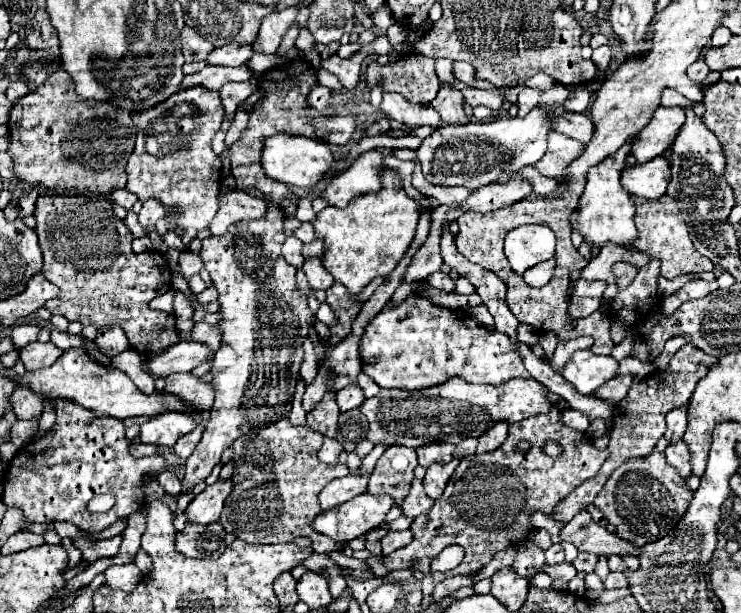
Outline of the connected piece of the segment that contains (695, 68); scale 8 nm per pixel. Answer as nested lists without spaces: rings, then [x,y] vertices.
[[[699,58],[699,60],[697,60],[695,64],[691,64],[689,70],[687,70],[687,76],[689,76],[693,82],[697,82],[697,84],[701,84],[701,82],[707,78],[707,74],[709,74],[709,68],[707,68],[707,64],[705,64],[703,58]]]

